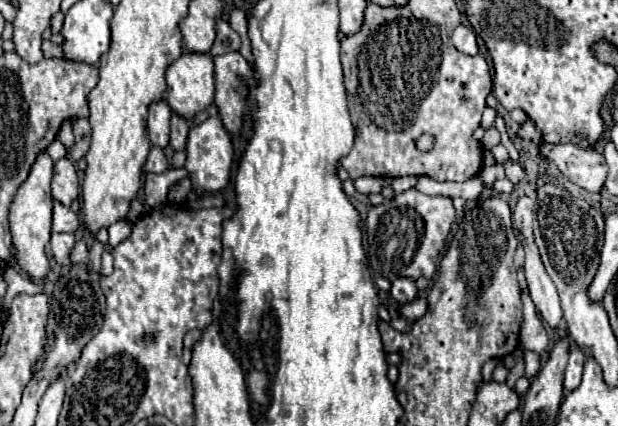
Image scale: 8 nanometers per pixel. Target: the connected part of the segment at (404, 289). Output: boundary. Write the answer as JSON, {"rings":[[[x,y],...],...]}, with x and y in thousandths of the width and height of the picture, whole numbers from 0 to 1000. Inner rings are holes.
{"rings":[[[642,655],[642,660],[636,660],[633,692],[636,692],[646,711],[662,711],[662,707],[668,707],[668,702],[675,697],[672,660],[668,660],[668,655]]]}

